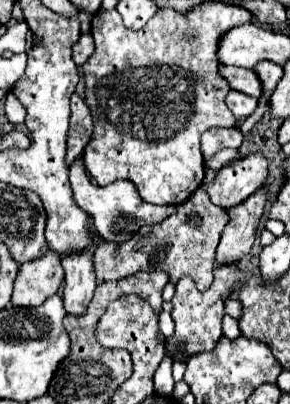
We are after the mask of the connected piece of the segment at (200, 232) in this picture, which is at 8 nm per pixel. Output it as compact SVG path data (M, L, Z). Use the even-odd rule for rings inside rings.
M200 186L192 198L188 198L184 204L176 206L176 212L168 216L160 224L142 226L128 242L100 242L98 250L94 254L94 266L96 266L96 278L98 282L104 280L118 280L130 274L136 274L138 270L162 270L170 274L170 282L176 284L184 274L192 276L198 290L208 290L212 284L212 270L214 270L214 252L220 242L220 234L228 222L228 212L212 204L208 198L208 192L204 186ZM196 214L200 216L200 224L192 226L188 218Z

